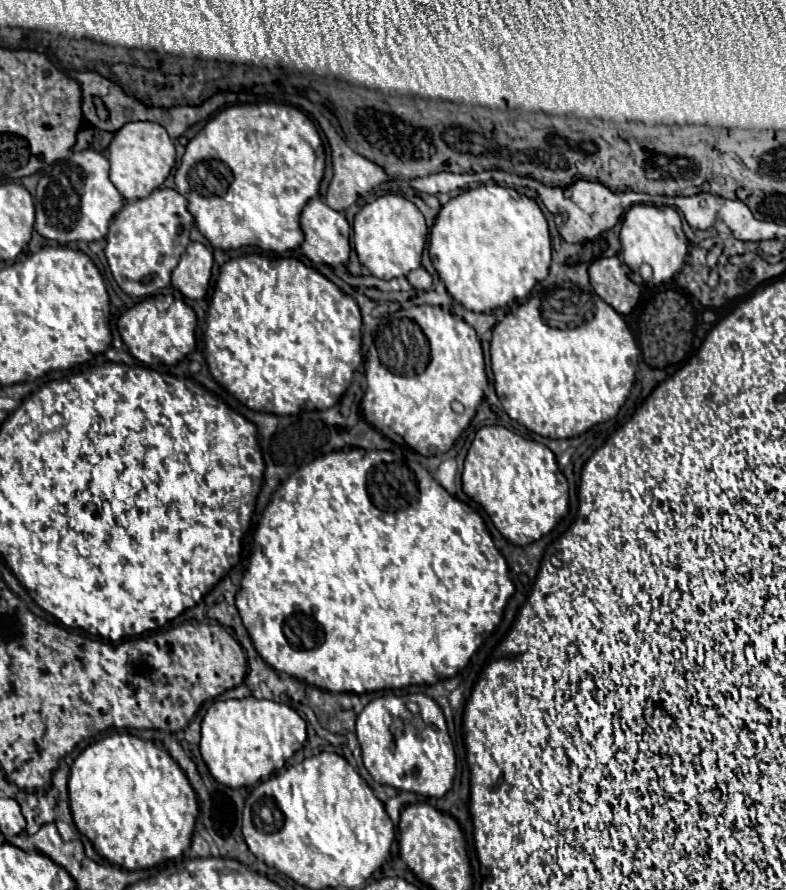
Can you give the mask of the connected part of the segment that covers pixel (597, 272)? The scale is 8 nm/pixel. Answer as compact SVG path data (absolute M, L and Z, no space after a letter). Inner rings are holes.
M618 256L594 260L588 272L594 292L616 312L628 314L638 304L640 286L630 280L630 270Z

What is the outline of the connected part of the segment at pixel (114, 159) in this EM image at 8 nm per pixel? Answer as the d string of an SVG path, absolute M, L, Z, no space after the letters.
M128 122L112 138L108 146L110 180L120 194L132 202L146 198L152 190L164 184L172 166L176 164L176 150L168 132L156 122Z

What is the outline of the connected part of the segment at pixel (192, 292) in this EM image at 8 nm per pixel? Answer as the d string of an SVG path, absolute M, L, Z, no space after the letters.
M190 242L172 272L172 286L188 299L203 299L208 292L213 264L213 254L204 244Z

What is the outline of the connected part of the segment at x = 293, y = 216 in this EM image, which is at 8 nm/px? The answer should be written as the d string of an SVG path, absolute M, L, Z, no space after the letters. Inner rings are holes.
M236 104L220 110L206 126L188 142L182 164L174 174L176 190L188 200L200 234L222 250L236 250L242 246L258 246L270 252L294 250L304 242L300 230L300 212L306 202L318 196L318 186L324 176L324 146L312 120L294 106L286 104ZM202 160L220 160L232 170L232 182L224 196L200 196L188 184L188 170Z

